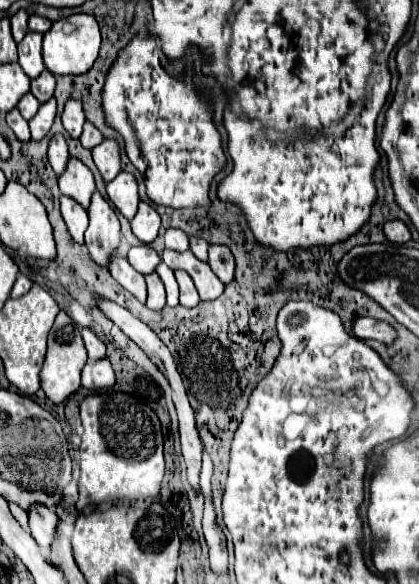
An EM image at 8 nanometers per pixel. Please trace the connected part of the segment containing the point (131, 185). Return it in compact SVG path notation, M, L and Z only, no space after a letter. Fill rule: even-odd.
M127 172L117 174L117 178L107 184L107 196L127 220L133 220L137 212L137 204L139 204L137 182L133 174L127 174Z

